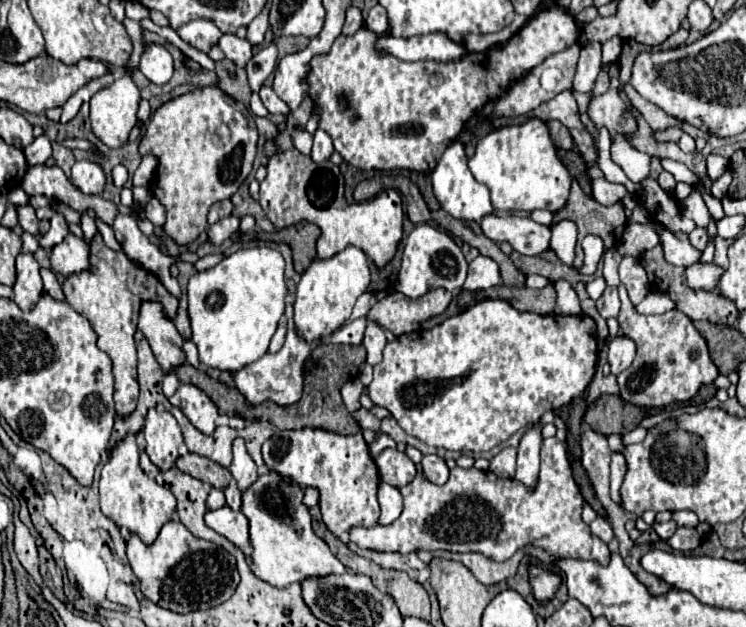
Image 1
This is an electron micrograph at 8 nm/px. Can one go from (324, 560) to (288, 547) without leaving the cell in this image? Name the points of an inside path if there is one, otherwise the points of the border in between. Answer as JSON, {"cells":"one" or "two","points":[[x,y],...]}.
{"cells":"one","points":[[306,552]]}

